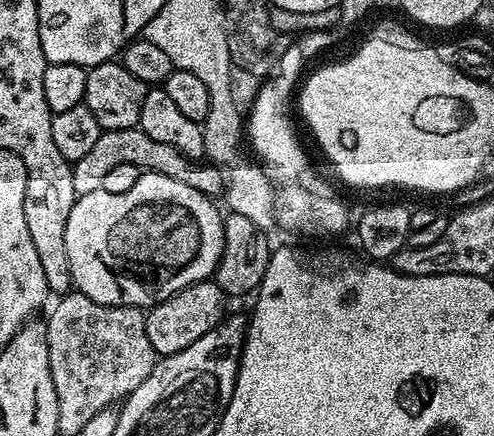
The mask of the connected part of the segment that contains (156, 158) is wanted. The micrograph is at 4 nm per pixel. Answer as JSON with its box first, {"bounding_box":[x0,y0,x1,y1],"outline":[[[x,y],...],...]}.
{"bounding_box":[72,128,225,196],"outline":[[[140,128],[131,130],[106,130],[95,140],[95,144],[78,162],[72,163],[75,192],[78,196],[87,192],[95,192],[106,185],[105,177],[120,166],[138,166],[136,169],[151,174],[171,176],[191,188],[210,196],[217,196],[225,189],[225,178],[221,171],[212,164],[195,164],[194,159],[185,158],[171,144],[159,144],[159,140],[151,140],[147,132]]]}

